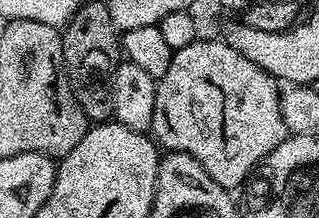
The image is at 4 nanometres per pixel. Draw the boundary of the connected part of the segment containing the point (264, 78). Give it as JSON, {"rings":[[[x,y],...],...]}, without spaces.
{"rings":[[[198,38],[190,46],[175,49],[166,74],[158,78],[159,118],[152,121],[151,131],[156,132],[155,139],[161,145],[189,152],[218,186],[236,190],[290,135],[280,105],[281,95],[276,77],[254,66],[250,58],[238,54],[223,39]]]}

